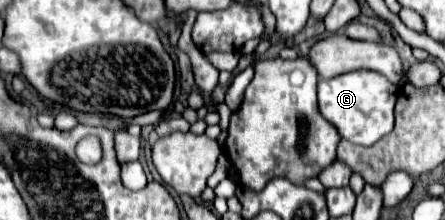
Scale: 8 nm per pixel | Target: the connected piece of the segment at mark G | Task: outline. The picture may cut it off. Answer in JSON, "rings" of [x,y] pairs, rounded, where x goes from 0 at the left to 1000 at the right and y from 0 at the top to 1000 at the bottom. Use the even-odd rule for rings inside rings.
{"rings":[[[809,314],[760,341],[751,359],[715,368],[715,477],[719,514],[760,586],[760,605],[796,659],[840,659],[872,614],[885,577],[885,486],[897,409],[863,341]]]}

